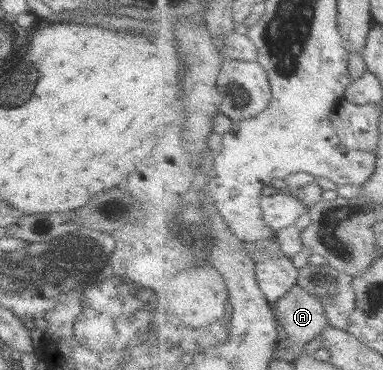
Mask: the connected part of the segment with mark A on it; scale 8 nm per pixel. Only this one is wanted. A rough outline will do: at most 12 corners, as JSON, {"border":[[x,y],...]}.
{"border":[[301,284],[275,310],[281,343],[309,348],[330,326],[323,303]]}

